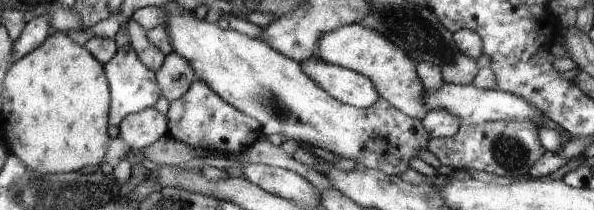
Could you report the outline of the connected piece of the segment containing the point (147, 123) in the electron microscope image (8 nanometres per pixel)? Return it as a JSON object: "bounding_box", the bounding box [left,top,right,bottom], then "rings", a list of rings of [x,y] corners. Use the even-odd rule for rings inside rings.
{"bounding_box":[118,107,168,150],"rings":[[[152,107],[125,116],[118,128],[119,137],[132,150],[140,150],[154,144],[167,133],[168,119]]]}

